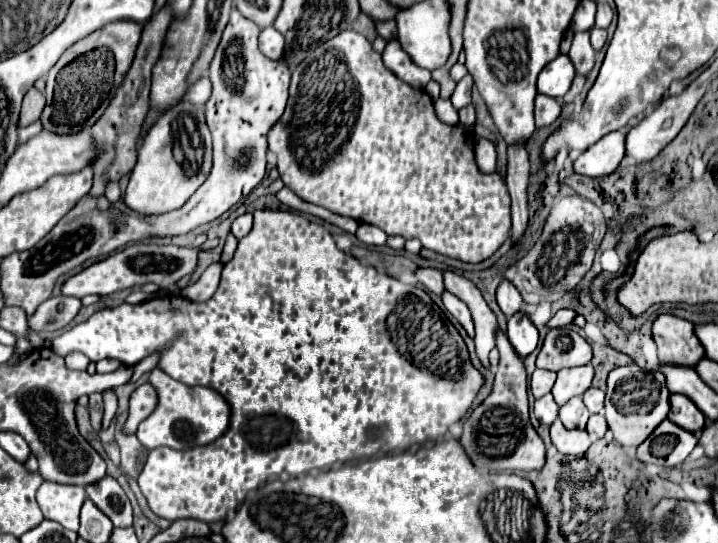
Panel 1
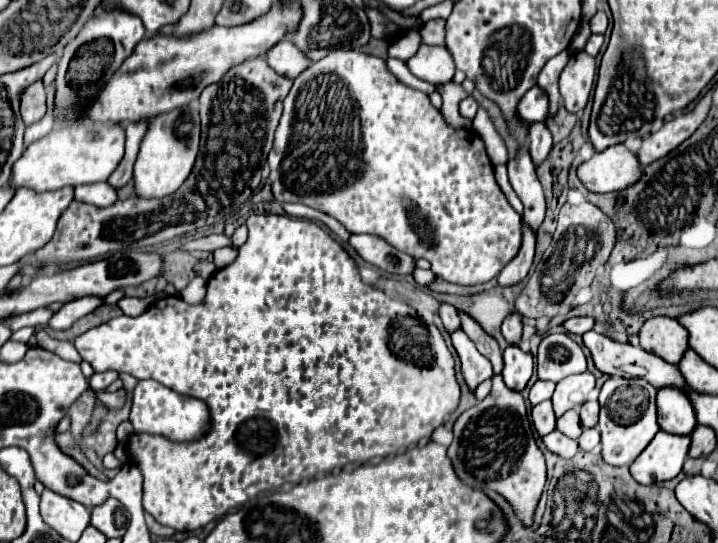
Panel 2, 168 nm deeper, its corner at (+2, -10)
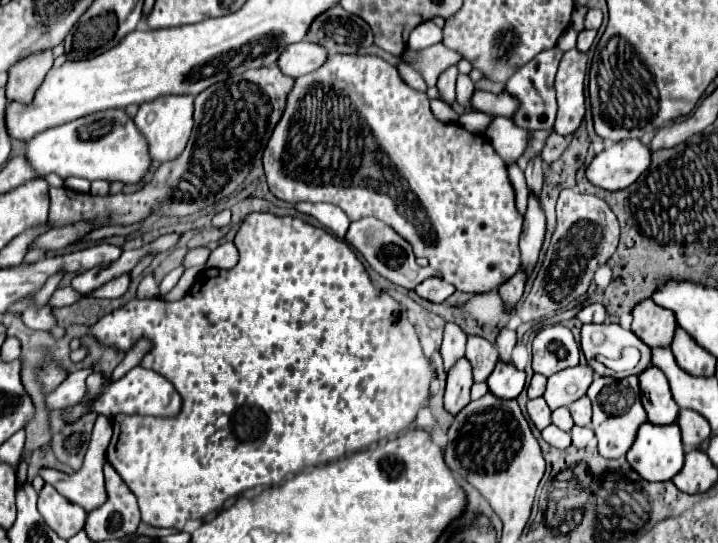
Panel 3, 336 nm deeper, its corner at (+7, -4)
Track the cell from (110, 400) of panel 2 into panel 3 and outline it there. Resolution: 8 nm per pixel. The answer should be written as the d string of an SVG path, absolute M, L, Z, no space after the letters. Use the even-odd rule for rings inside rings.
M91 368L79 370L69 374L69 378L59 384L49 396L47 396L47 404L51 410L57 408L67 408L67 406L75 406L77 402L83 400L83 396L87 394L86 378L93 371Z

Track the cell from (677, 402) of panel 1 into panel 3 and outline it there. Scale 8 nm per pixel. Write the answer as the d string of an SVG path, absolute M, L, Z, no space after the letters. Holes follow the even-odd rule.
M651 366L639 376L639 380L647 420L651 424L673 424L679 416L679 406L671 396L671 388L665 374L659 368Z

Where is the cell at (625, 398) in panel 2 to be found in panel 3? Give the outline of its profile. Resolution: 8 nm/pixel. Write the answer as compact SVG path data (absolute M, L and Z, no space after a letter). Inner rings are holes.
M595 376L593 384L587 390L589 400L593 402L593 422L591 428L599 440L599 454L607 460L621 458L633 446L637 430L647 422L647 412L641 404L641 388L637 376L627 376L623 380Z

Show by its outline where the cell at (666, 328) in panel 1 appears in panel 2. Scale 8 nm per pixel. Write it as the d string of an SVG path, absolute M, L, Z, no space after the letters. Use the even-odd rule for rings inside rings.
M656 316L644 322L640 330L640 346L670 364L678 364L688 348L688 332L676 318Z

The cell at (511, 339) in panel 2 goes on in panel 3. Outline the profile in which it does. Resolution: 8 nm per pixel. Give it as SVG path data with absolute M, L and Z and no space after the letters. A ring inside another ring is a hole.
M501 328L499 336L497 336L497 346L499 346L499 358L511 360L511 350L515 346L515 332L509 328Z

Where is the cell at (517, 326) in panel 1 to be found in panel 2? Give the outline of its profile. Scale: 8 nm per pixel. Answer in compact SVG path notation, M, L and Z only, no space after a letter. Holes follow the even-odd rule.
M508 346L504 350L504 370L502 370L504 384L510 390L522 392L532 376L532 366L534 360L530 354L522 352L518 346Z

